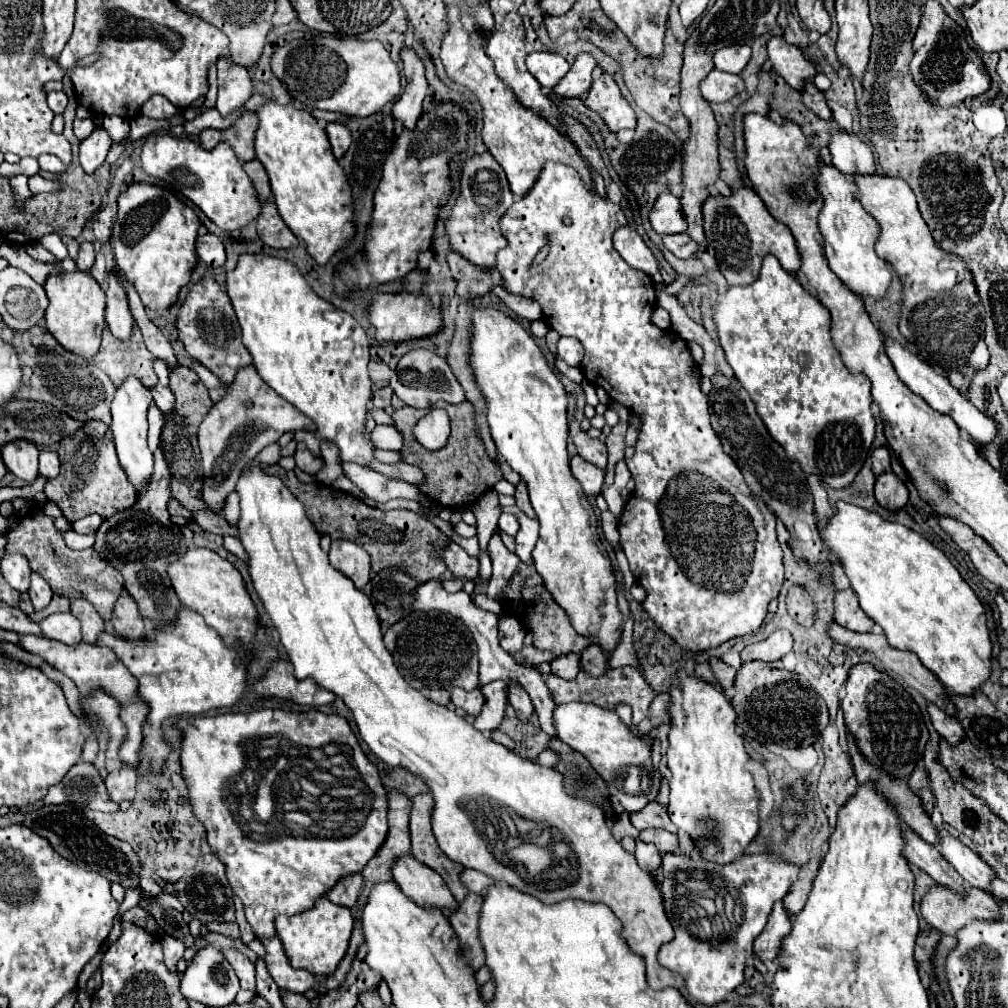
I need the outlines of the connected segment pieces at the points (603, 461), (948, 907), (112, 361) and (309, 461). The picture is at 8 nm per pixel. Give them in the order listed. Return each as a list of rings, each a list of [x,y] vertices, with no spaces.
[[[575,419],[569,421],[569,435],[571,435],[571,441],[575,443],[579,455],[585,461],[605,469],[605,465],[607,465],[607,447],[601,439],[591,439],[587,435],[587,431],[583,431],[581,425]]]
[[[935,885],[921,903],[921,915],[937,931],[955,935],[975,919],[999,919],[999,903],[993,895],[975,887],[967,897],[957,897],[953,891]]]
[[[105,325],[101,349],[91,359],[91,363],[105,371],[115,385],[121,385],[127,377],[139,379],[147,389],[155,387],[157,383],[157,375],[153,371],[153,355],[145,347],[139,327],[133,327],[131,337],[121,341],[113,337]]]
[[[303,443],[297,445],[297,451],[295,451],[293,459],[295,459],[295,463],[297,463],[297,467],[299,467],[301,471],[311,473],[311,475],[315,475],[315,473],[323,467],[323,463],[321,463],[317,457],[313,457],[311,451],[309,451]]]

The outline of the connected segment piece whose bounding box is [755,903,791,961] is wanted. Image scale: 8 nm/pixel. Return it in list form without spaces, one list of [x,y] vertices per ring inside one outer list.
[[[775,903],[763,933],[755,939],[755,955],[761,961],[773,961],[787,933],[791,933],[791,921],[787,917],[787,911],[783,909],[783,903]]]

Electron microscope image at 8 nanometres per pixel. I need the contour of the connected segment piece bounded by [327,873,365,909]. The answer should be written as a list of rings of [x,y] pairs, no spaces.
[[[359,873],[351,875],[351,877],[345,877],[327,893],[327,899],[331,899],[337,905],[353,909],[357,905],[357,899],[359,899],[359,893],[363,889],[363,883],[365,883],[363,875],[359,875]]]

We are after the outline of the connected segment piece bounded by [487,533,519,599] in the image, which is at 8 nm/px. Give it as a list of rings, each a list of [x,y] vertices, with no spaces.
[[[495,533],[489,539],[489,549],[487,549],[491,563],[493,563],[493,575],[489,579],[489,589],[487,589],[487,597],[495,599],[507,585],[507,581],[511,581],[511,575],[515,573],[515,567],[519,565],[519,557],[515,553],[511,553],[501,537]]]

